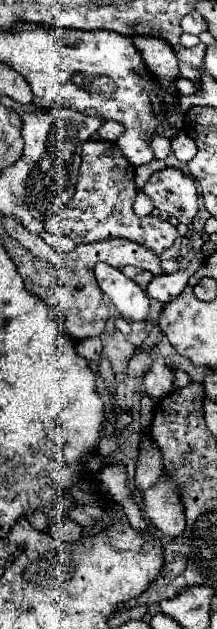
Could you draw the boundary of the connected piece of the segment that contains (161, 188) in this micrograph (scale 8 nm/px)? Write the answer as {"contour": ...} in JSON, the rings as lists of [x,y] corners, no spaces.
{"contour":[[[165,167],[163,171],[153,173],[145,183],[143,193],[153,201],[155,209],[177,217],[179,223],[185,225],[189,225],[199,211],[195,179],[175,167]]]}

